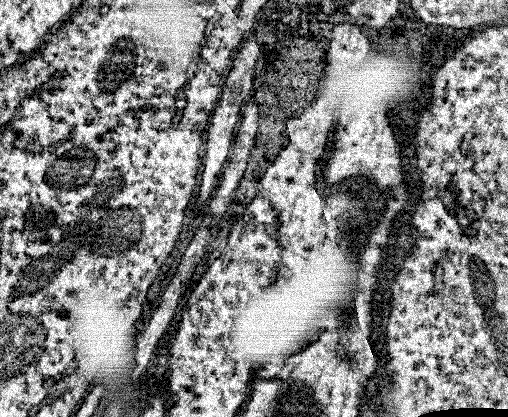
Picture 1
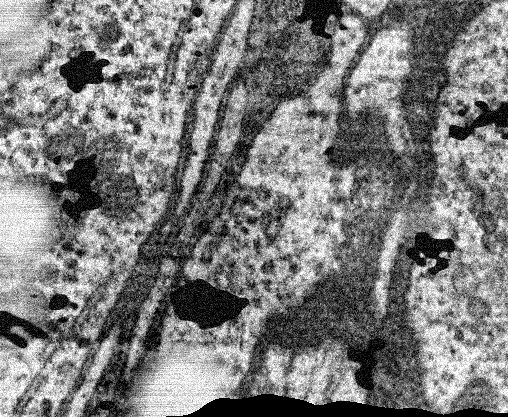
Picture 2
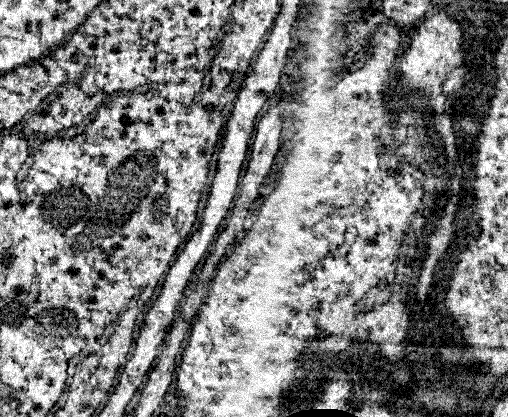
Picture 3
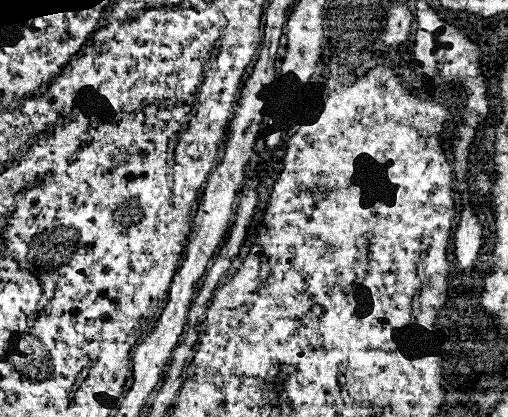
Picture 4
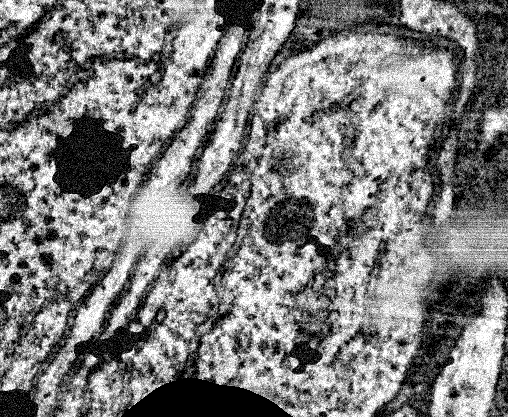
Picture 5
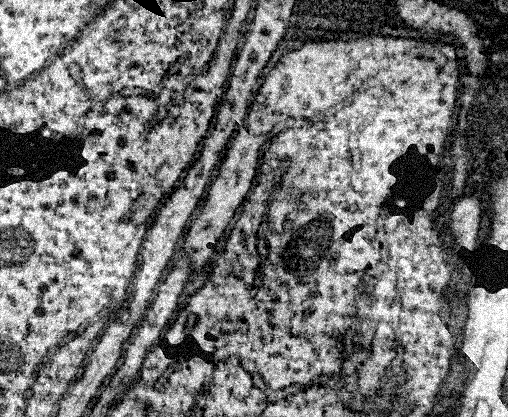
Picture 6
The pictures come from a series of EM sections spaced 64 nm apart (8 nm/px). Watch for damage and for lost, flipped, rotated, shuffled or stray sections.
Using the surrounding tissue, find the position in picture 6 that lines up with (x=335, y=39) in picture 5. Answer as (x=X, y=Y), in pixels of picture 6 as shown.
(x=330, y=48)

